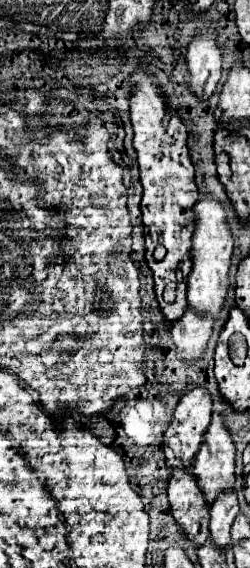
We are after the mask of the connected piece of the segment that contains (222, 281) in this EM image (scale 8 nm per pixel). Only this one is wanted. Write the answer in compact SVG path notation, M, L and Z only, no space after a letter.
M202 195L196 205L192 207L194 211L194 233L192 233L192 271L188 273L188 305L194 307L200 313L210 313L212 317L218 315L226 289L228 289L228 267L232 259L232 231L226 221L226 209L224 203L216 197Z

